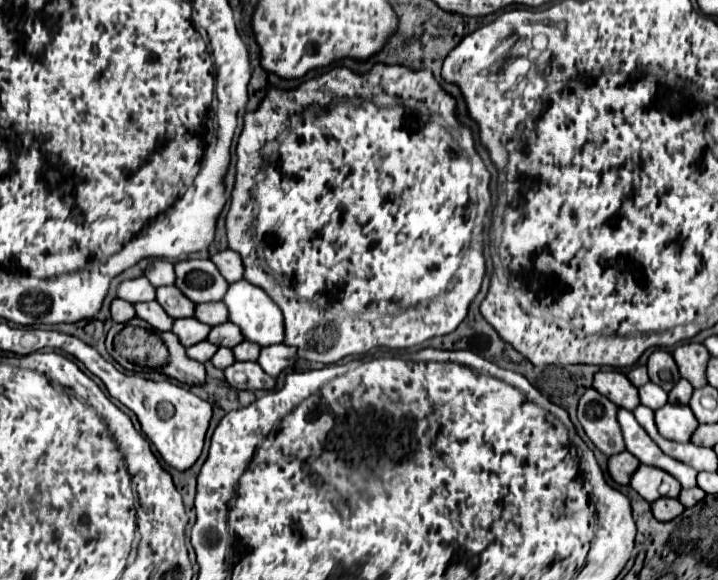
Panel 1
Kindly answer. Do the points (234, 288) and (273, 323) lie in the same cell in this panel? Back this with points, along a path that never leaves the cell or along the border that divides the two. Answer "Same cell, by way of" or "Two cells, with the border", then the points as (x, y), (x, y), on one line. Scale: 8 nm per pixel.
Same cell, by way of (262, 309)

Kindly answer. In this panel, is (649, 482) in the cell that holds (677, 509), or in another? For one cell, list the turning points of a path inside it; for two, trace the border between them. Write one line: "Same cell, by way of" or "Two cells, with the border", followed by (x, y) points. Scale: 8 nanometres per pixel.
Two cells, with the border (651, 504), (653, 501), (656, 501), (661, 497), (669, 496), (672, 498), (678, 498)

